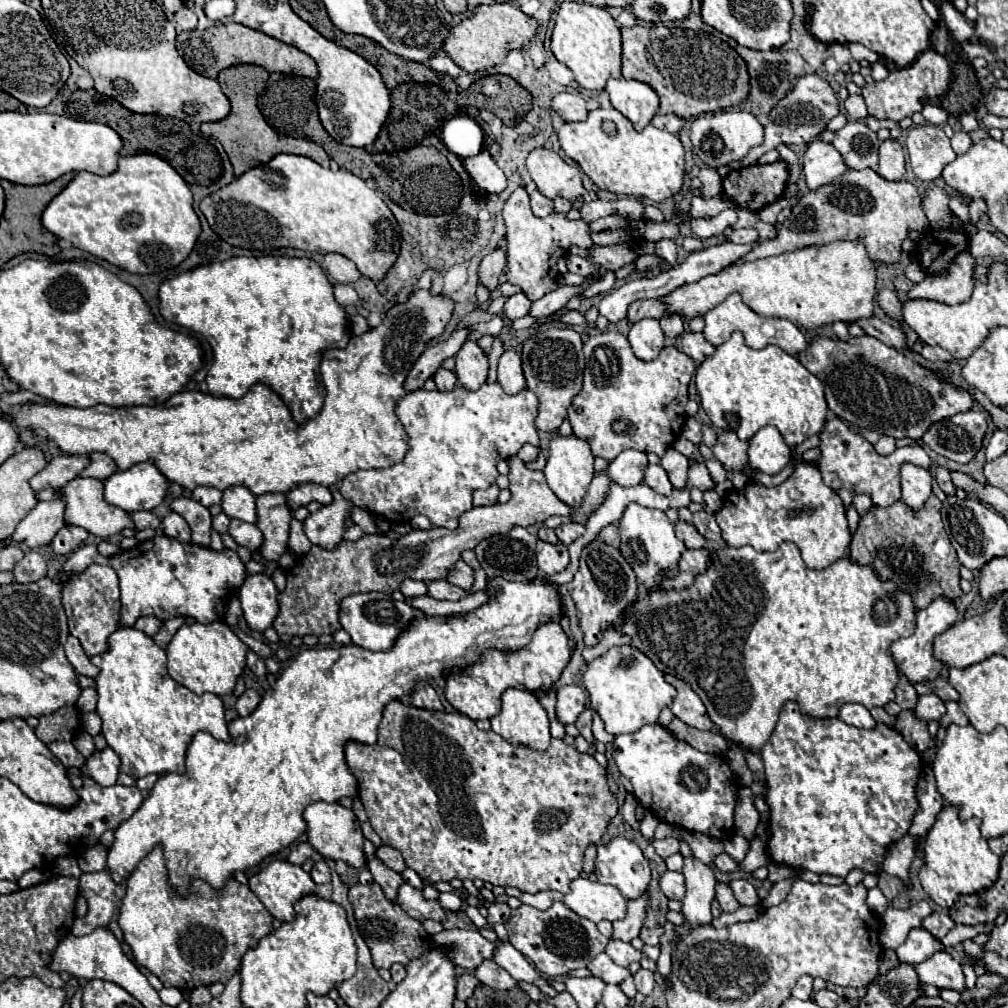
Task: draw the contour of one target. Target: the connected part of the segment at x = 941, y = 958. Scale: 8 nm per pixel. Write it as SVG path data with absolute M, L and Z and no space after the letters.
M938 952L932 958L928 958L926 962L916 964L914 968L920 976L920 982L924 982L924 984L932 984L940 990L944 990L944 988L958 990L958 992L966 990L962 966L948 952Z

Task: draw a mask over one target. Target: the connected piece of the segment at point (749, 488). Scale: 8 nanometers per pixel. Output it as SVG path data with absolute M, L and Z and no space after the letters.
M802 462L794 474L780 486L766 488L760 482L748 482L742 490L734 490L724 498L724 506L716 512L722 538L730 546L754 546L756 550L776 550L782 542L794 542L808 568L828 568L838 558L846 556L850 546L850 528L846 508L840 496L824 484L820 470L814 464Z

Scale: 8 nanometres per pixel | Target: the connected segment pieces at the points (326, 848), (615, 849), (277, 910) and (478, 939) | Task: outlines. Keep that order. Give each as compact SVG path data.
M312 802L304 810L304 820L308 824L308 842L314 846L318 854L330 860L344 860L346 864L354 868L364 868L366 858L364 858L364 836L360 830L360 822L356 820L352 808L346 808L338 802L328 804L328 802Z
M616 836L598 846L596 878L600 884L616 886L626 900L632 900L648 888L650 864L636 842Z
M272 860L266 864L258 874L250 876L248 886L280 922L292 922L292 904L298 898L316 892L316 884L312 882L310 874L284 860Z
M458 928L436 934L434 942L438 946L448 946L454 962L468 970L478 968L484 960L492 960L496 948L502 944L502 940L488 942L486 938L480 936L478 930L458 930Z

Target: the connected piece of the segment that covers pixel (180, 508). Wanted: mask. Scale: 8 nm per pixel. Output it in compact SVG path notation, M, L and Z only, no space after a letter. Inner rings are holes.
M176 498L172 502L172 512L180 514L192 528L192 540L198 544L210 544L210 530L212 530L212 516L206 506L192 498Z

